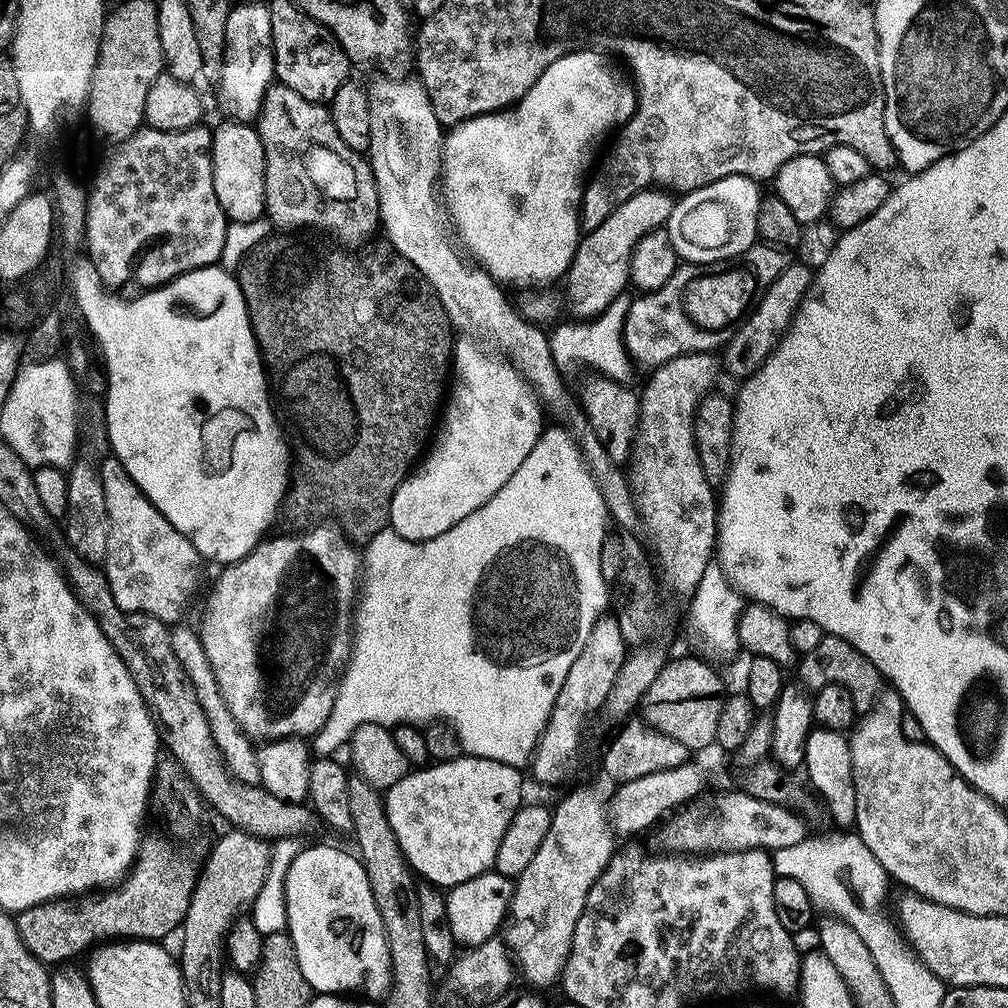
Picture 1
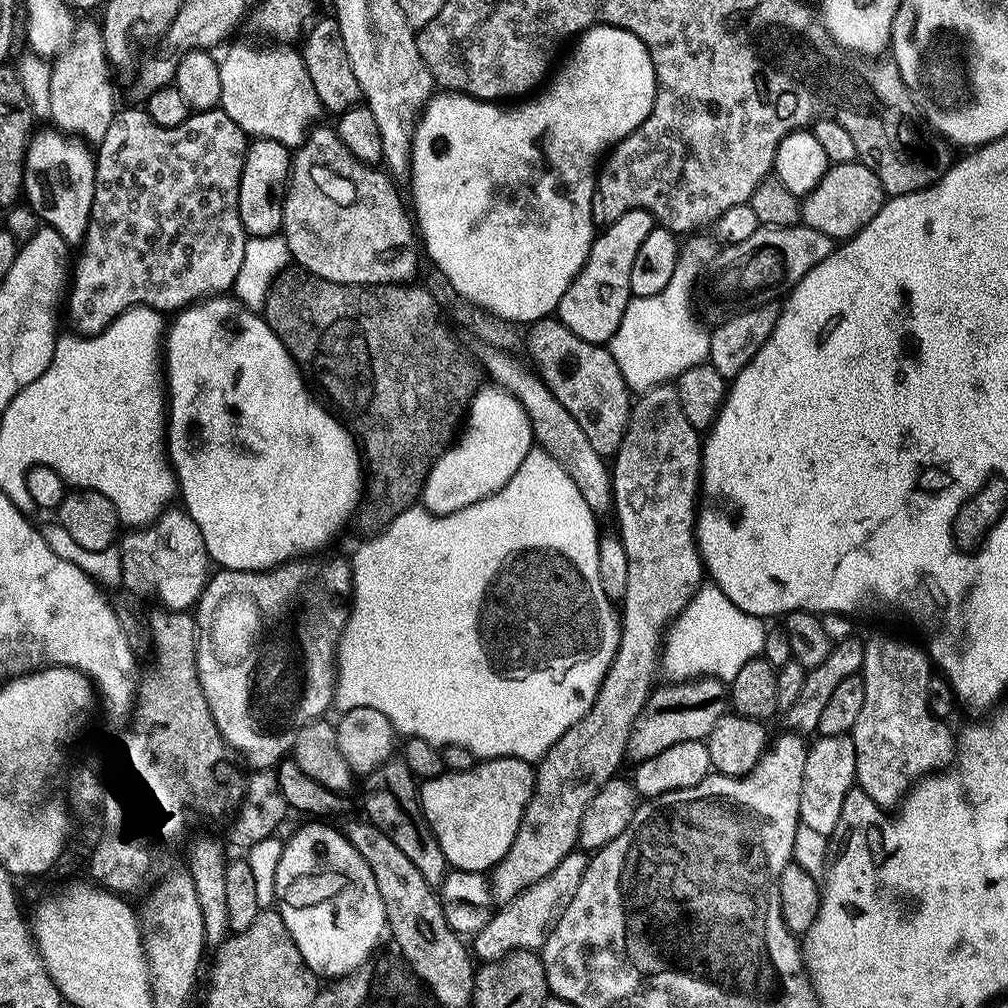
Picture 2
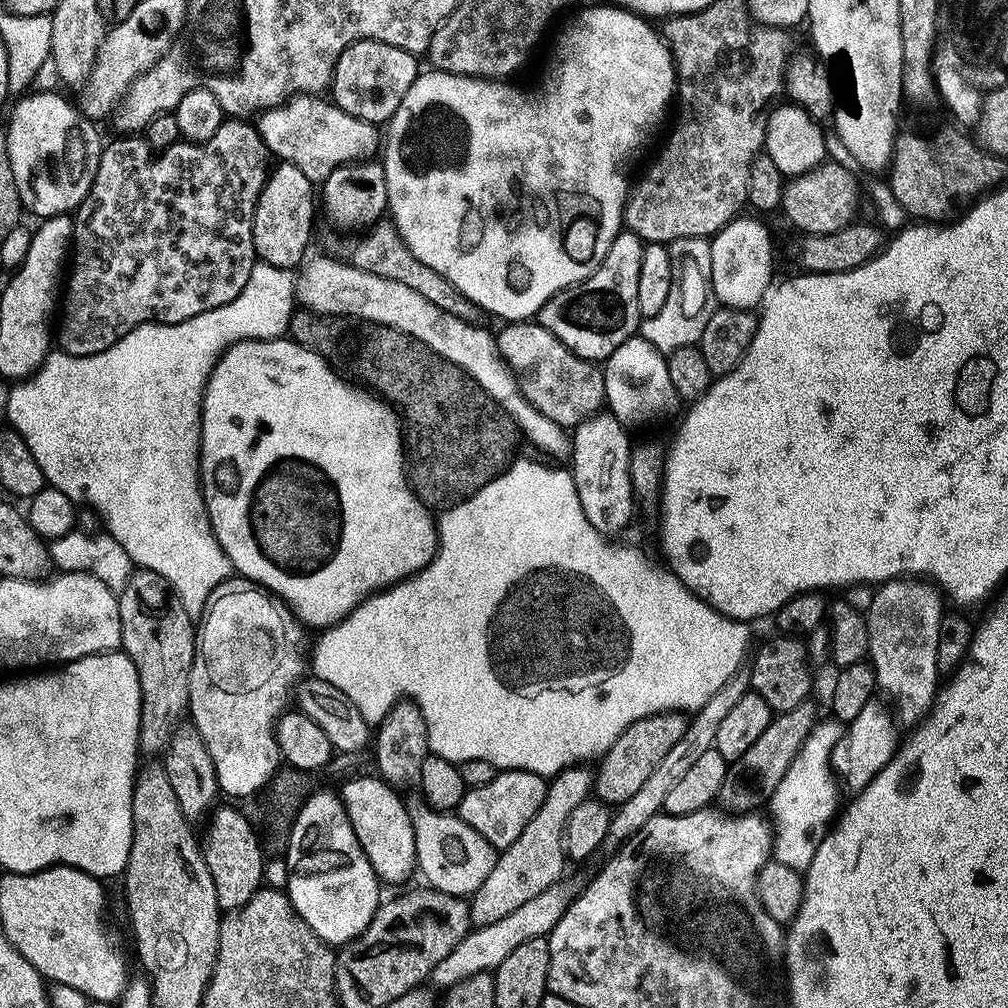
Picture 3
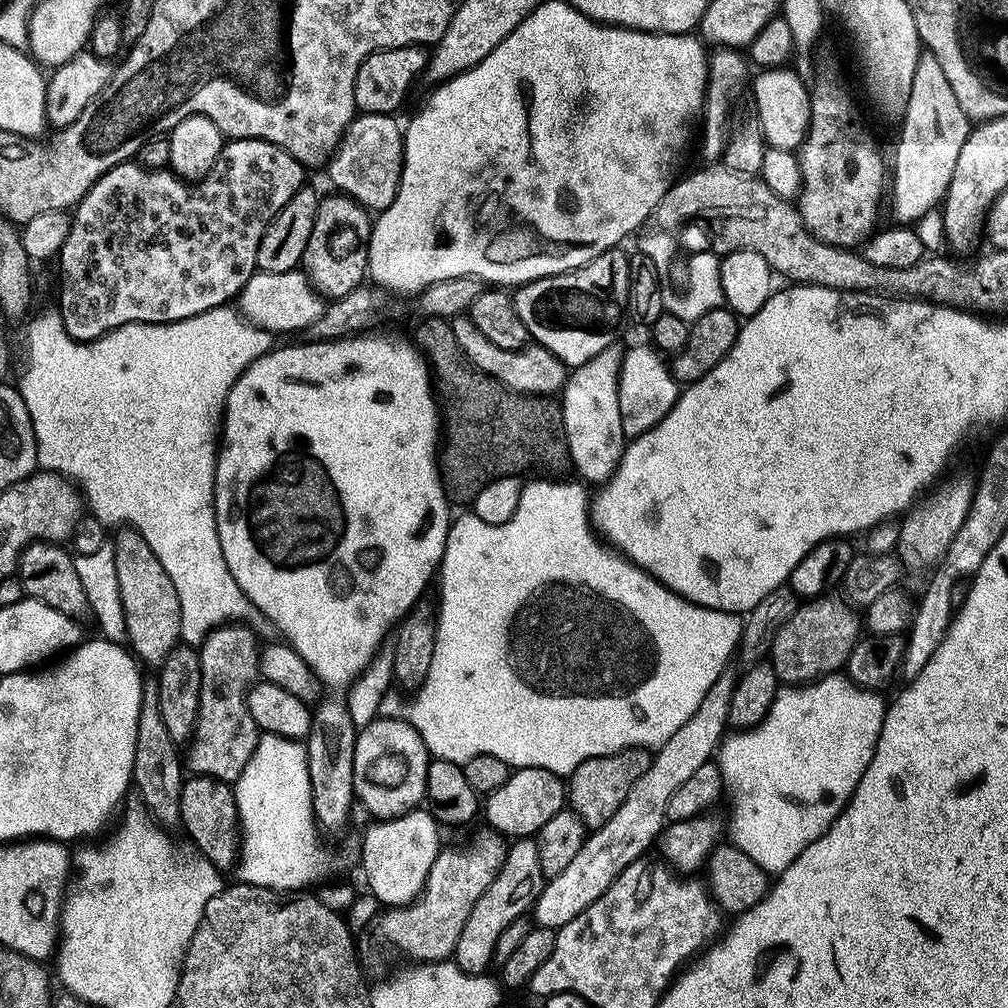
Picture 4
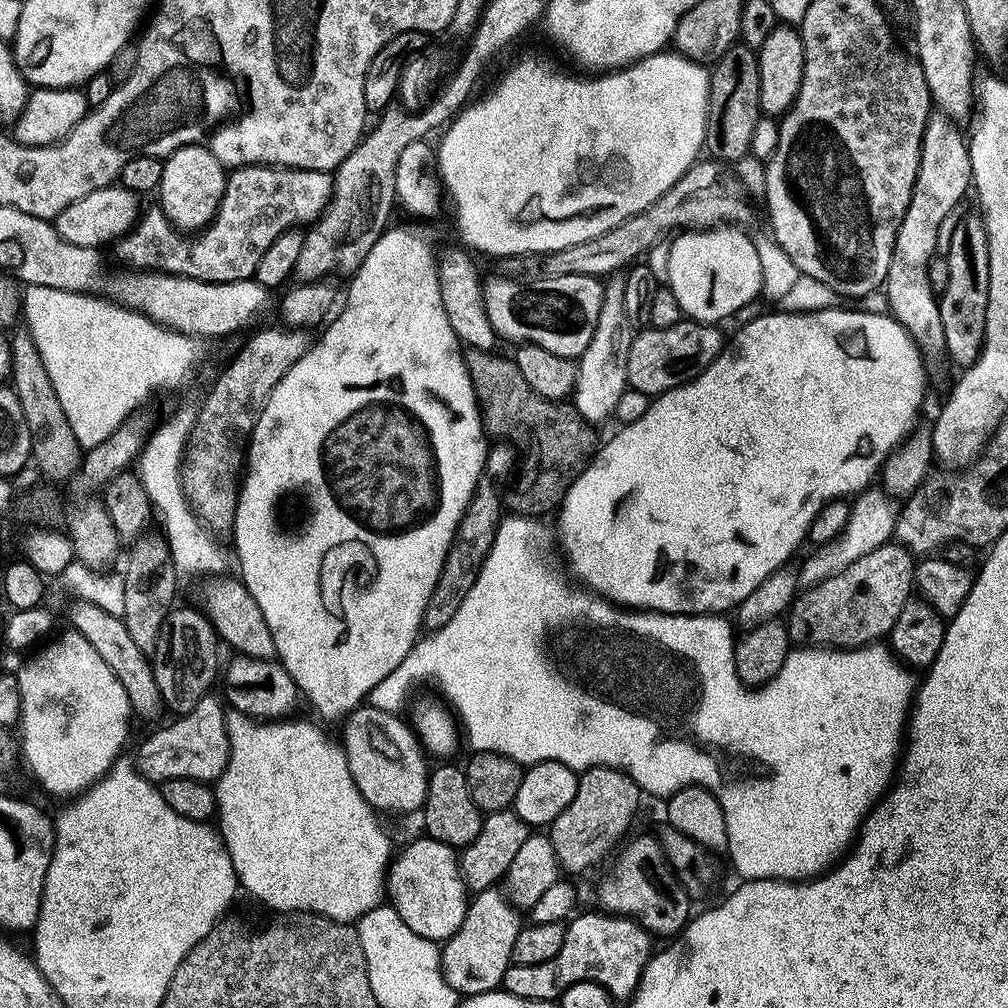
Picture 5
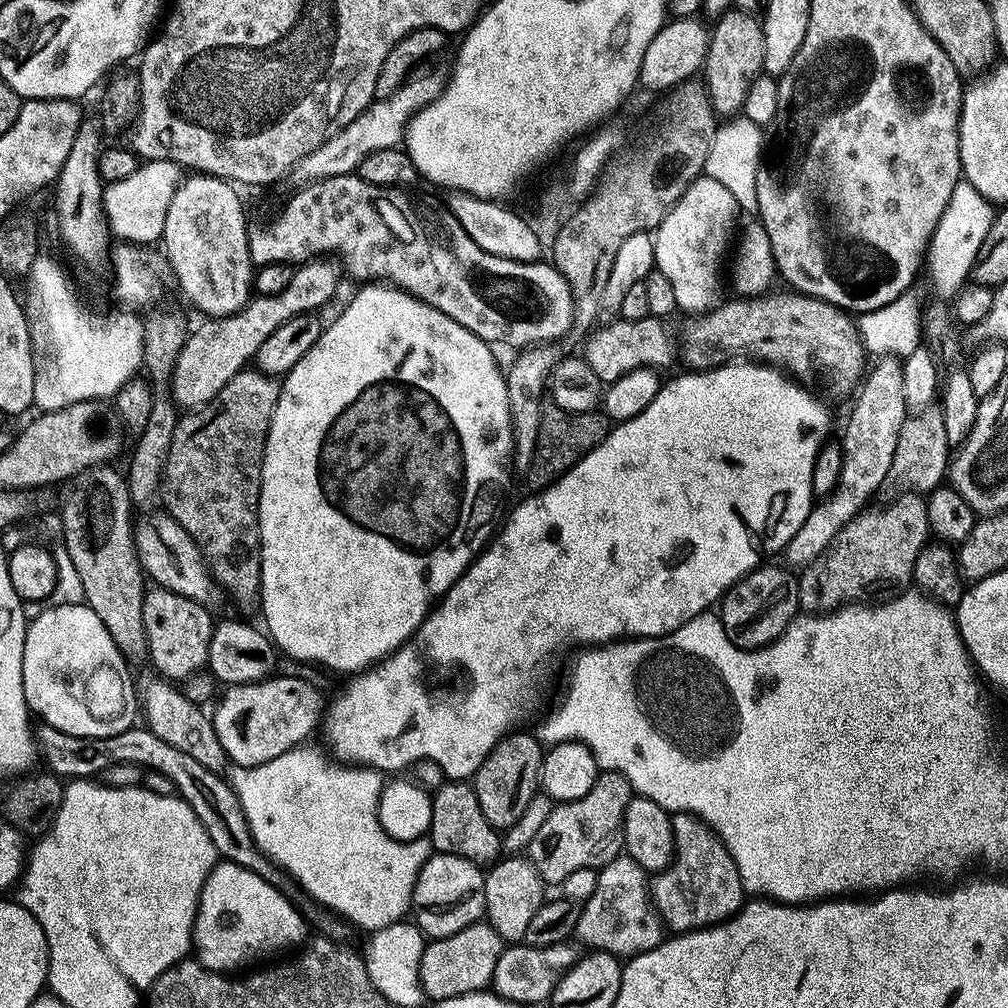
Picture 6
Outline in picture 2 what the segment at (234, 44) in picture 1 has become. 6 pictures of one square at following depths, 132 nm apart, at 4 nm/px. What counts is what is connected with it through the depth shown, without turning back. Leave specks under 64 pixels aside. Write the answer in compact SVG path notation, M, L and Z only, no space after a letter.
M236 44L219 61L221 72L221 98L219 107L237 123L244 133L252 138L263 138L283 144L295 150L304 143L310 129L317 123L316 115L322 112L320 99L310 82L310 74L304 65L303 55L292 46L272 46L263 52L248 44Z

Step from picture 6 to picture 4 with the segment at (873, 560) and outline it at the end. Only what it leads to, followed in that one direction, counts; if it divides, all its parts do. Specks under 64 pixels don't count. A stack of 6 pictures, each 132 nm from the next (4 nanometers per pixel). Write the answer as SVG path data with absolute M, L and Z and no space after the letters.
M825 594L801 603L778 630L770 649L770 663L781 685L807 686L822 676L839 673L847 665L854 646L862 639L862 616L837 596Z

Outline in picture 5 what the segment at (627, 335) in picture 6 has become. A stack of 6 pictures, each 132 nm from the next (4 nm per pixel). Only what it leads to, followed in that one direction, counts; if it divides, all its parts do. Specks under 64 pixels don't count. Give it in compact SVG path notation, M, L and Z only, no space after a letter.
M680 319L674 326L665 328L654 328L644 326L633 335L630 354L628 355L628 383L633 389L649 398L655 398L661 392L668 392L688 383L696 376L700 376L719 358L726 344L726 336L720 333L721 329L714 324L703 324L700 320Z

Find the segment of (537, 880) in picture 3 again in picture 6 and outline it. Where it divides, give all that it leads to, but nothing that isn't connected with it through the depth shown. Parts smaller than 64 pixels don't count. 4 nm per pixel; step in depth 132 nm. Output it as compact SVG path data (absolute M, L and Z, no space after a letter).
M477 922L450 934L432 938L424 945L420 963L420 988L429 1001L458 998L462 994L483 993L494 978L494 966L504 953L506 941L487 922Z

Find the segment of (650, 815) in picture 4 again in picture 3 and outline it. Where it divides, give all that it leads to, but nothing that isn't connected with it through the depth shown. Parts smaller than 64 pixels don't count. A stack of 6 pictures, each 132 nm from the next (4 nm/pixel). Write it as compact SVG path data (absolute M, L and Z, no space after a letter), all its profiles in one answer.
M553 886L542 890L542 894L530 898L530 902L524 903L523 906L518 906L514 914L506 914L506 918L498 918L498 922L473 927L462 938L462 942L458 942L458 946L450 950L450 954L446 954L446 958L442 958L438 966L434 966L430 977L431 983L436 983L440 990L446 990L454 982L468 978L470 974L496 969L502 962L502 958L506 958L506 954L510 954L510 950L514 950L521 942L530 942L530 938L535 936L547 936L554 930L554 926L562 918L570 903L567 890L560 887Z

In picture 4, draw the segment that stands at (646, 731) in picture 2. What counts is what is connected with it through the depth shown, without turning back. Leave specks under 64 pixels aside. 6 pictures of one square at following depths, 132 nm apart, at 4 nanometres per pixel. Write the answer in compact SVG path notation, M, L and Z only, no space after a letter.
M623 748L621 752L606 754L605 756L591 756L586 762L576 767L572 775L566 780L566 804L571 811L582 818L585 829L595 830L601 828L622 802L626 802L626 794L630 794L630 786L646 774L650 766L653 753L647 748Z

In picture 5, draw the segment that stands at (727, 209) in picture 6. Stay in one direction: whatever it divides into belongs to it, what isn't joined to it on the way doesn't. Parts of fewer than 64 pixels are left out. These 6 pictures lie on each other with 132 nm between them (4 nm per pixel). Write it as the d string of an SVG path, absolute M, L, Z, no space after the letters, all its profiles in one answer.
M717 226L715 228L705 228L703 230L684 230L673 235L669 243L669 268L666 286L674 290L674 298L678 298L678 306L681 313L689 320L700 320L703 324L719 325L720 320L727 316L732 316L735 312L740 312L755 296L759 297L763 290L761 263L758 262L758 251L755 250L755 242L751 235L744 233L745 229L740 226Z

